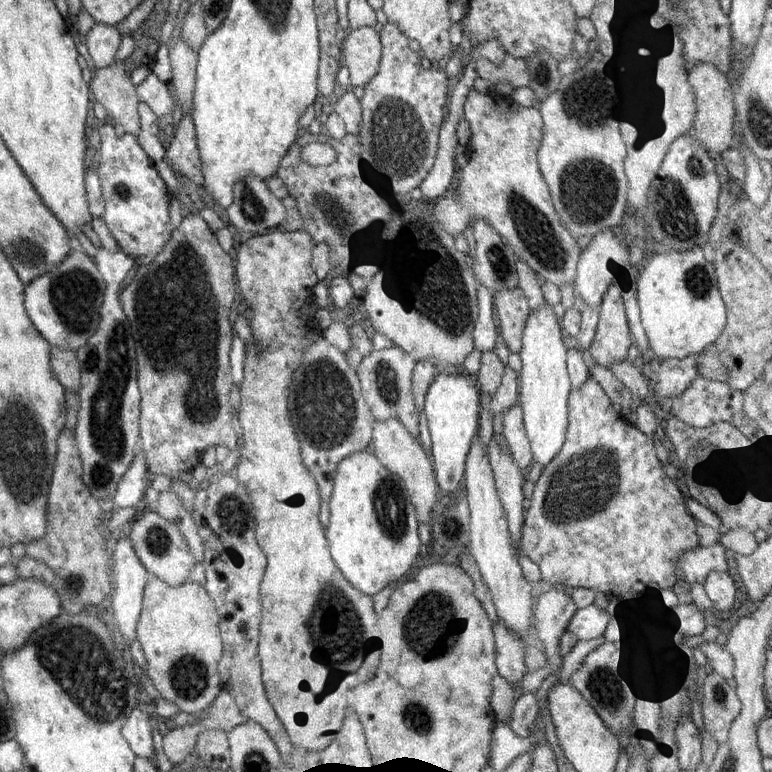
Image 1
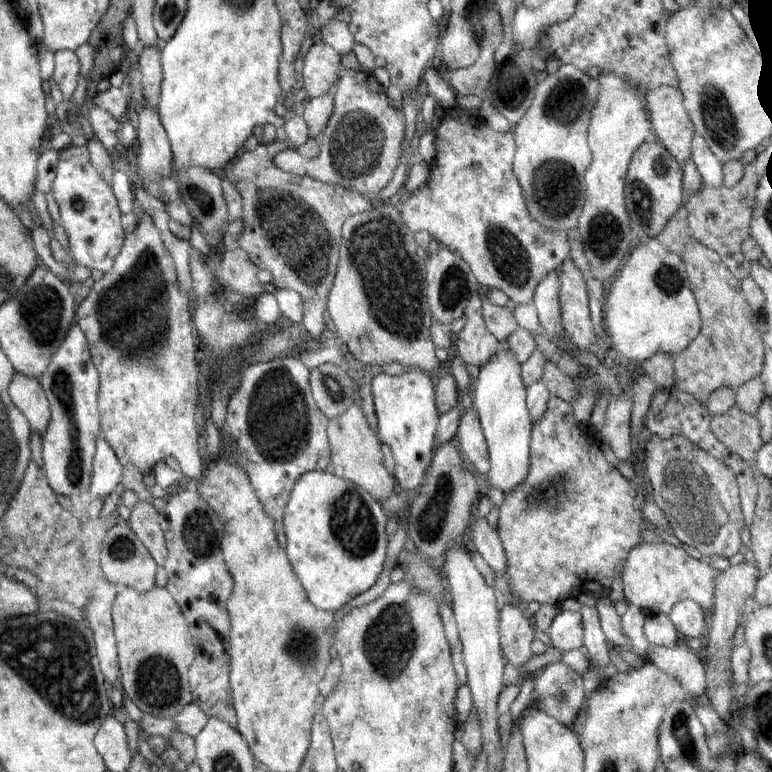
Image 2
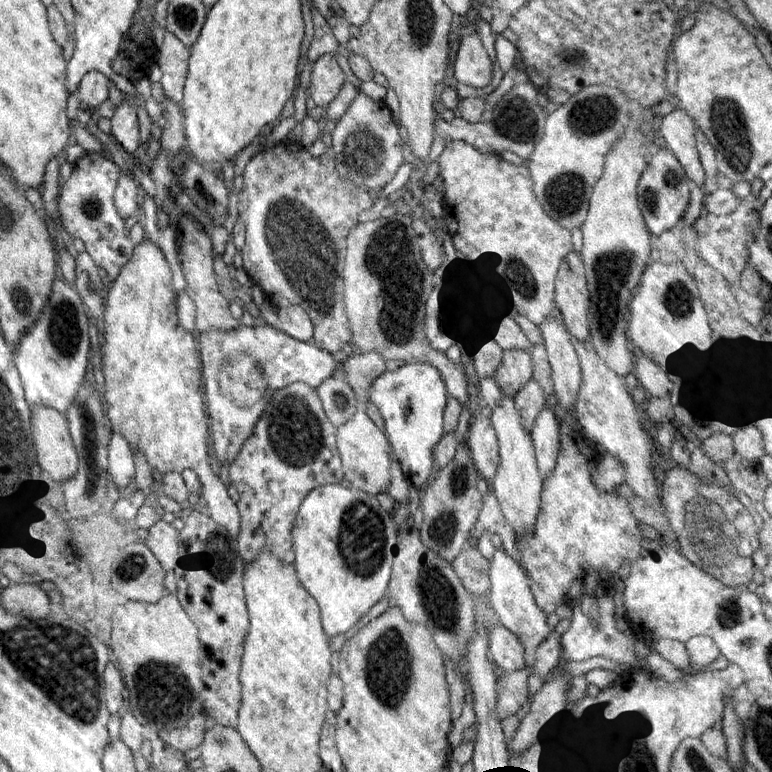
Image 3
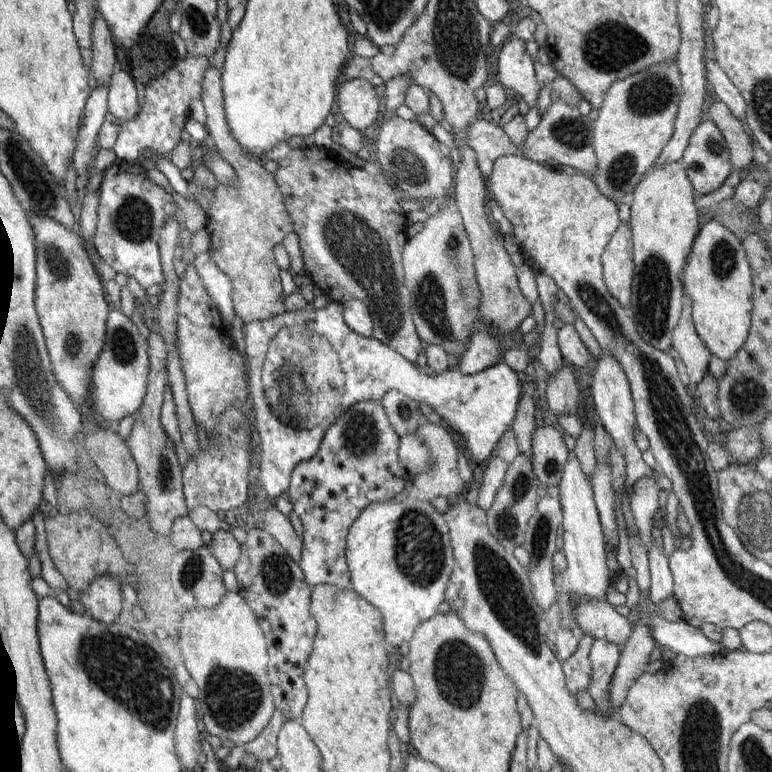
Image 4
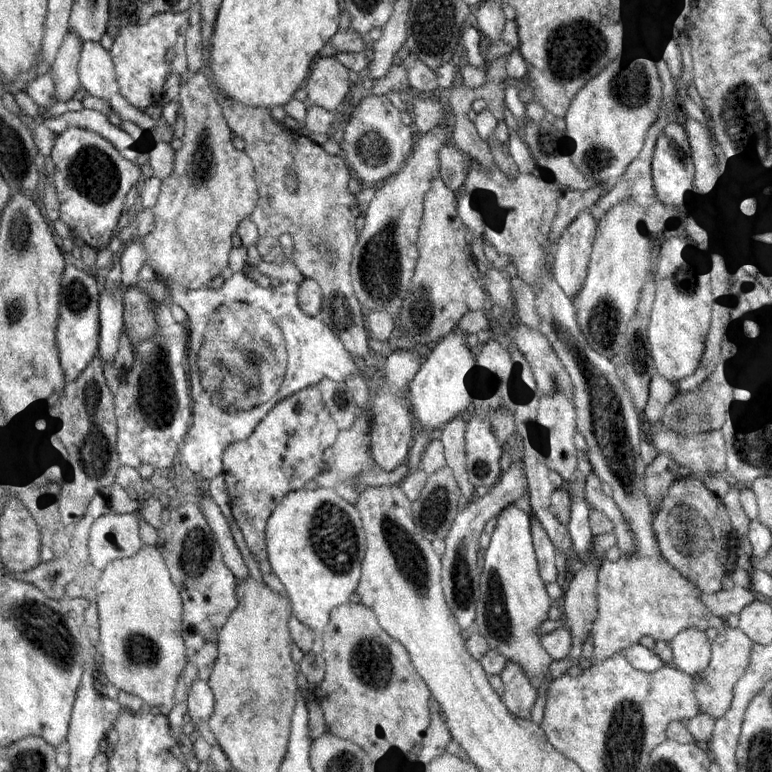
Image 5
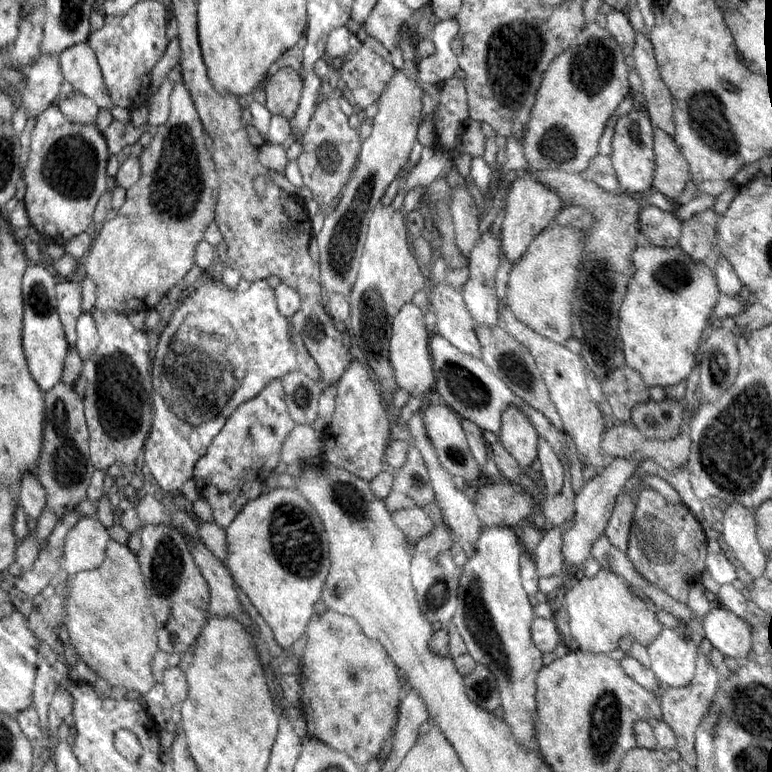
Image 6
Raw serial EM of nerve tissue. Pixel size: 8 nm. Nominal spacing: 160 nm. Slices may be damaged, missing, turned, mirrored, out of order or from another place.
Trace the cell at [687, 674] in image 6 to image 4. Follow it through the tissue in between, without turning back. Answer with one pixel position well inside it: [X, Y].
[758, 638]

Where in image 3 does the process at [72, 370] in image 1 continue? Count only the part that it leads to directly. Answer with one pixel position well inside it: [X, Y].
[53, 441]

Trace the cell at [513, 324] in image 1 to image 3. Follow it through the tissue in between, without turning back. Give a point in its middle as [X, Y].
[487, 354]

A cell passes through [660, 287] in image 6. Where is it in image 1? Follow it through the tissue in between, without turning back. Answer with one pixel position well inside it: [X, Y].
[678, 298]

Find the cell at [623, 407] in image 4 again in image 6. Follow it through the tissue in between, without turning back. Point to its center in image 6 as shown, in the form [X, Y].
[519, 439]

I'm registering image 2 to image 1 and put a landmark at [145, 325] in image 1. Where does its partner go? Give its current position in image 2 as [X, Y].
[103, 340]

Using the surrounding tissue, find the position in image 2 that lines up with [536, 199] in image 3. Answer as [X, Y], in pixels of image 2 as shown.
[529, 181]

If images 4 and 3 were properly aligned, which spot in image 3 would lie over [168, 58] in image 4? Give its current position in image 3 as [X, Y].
[142, 50]

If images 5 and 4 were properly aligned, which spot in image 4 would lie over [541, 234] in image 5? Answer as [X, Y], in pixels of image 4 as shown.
[582, 232]

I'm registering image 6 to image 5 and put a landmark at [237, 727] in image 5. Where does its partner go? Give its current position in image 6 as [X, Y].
[214, 738]

